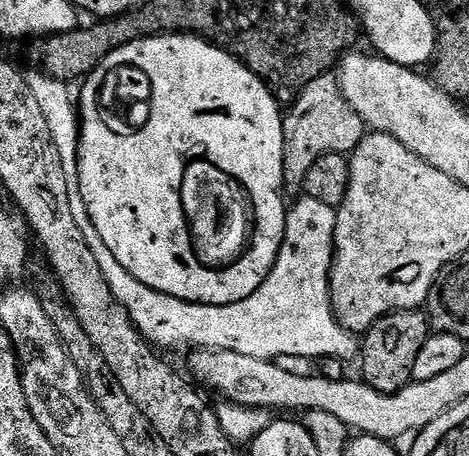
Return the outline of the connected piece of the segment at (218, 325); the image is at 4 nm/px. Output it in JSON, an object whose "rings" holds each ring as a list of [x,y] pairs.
{"rings":[[[32,71],[27,74],[30,91],[34,91],[34,99],[38,99],[38,107],[42,110],[42,116],[50,127],[50,139],[58,151],[58,159],[62,159],[62,171],[66,174],[66,196],[70,199],[70,212],[74,223],[78,223],[78,231],[86,239],[86,247],[90,247],[98,267],[102,267],[102,275],[118,303],[130,315],[130,319],[136,325],[144,338],[153,346],[166,345],[192,345],[197,349],[221,349],[222,351],[238,351],[238,355],[254,355],[254,359],[266,359],[275,361],[282,355],[298,355],[309,359],[317,359],[324,356],[338,358],[345,363],[351,362],[358,353],[357,334],[351,333],[349,329],[343,329],[332,310],[332,292],[330,291],[330,275],[332,274],[332,248],[334,247],[334,227],[336,226],[337,206],[327,205],[319,199],[307,195],[300,195],[296,202],[287,206],[286,227],[284,228],[284,242],[280,248],[278,259],[266,275],[262,287],[254,291],[246,299],[229,305],[199,305],[182,299],[174,299],[174,295],[166,295],[162,291],[154,291],[146,287],[146,283],[138,283],[118,259],[114,259],[110,247],[102,243],[102,235],[91,224],[90,211],[86,211],[86,199],[82,199],[82,191],[78,183],[78,171],[76,170],[76,152],[80,149],[80,121],[78,120],[78,101],[71,93],[65,82],[49,77],[43,71]]]}

